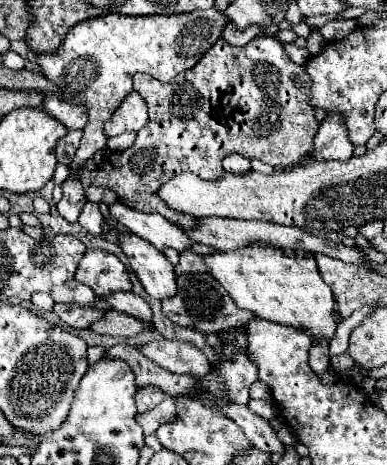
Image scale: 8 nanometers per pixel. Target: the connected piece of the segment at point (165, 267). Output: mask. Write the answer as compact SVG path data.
M120 233L120 247L128 257L146 293L154 299L168 299L176 293L174 265L154 245L138 239L134 233Z

